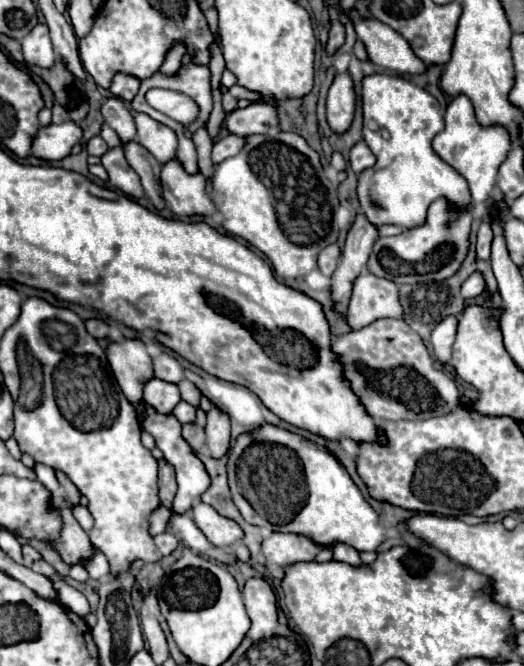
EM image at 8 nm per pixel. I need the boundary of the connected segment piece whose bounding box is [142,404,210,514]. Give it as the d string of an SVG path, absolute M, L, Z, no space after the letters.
M144 404L144 420L142 420L142 428L154 436L156 446L162 450L164 458L174 466L176 470L176 478L178 478L178 492L174 498L174 506L172 510L176 514L184 514L192 508L194 500L198 500L210 486L210 476L202 464L202 460L198 458L198 454L194 452L194 448L182 438L182 424L172 416L172 414L158 414L150 404Z

